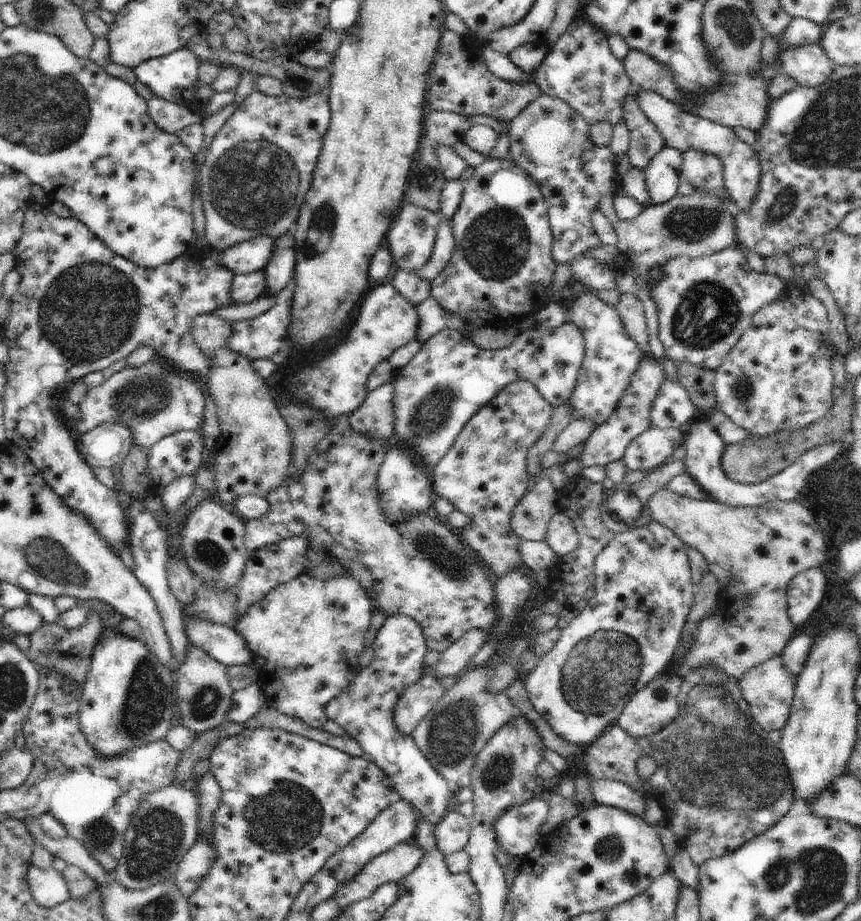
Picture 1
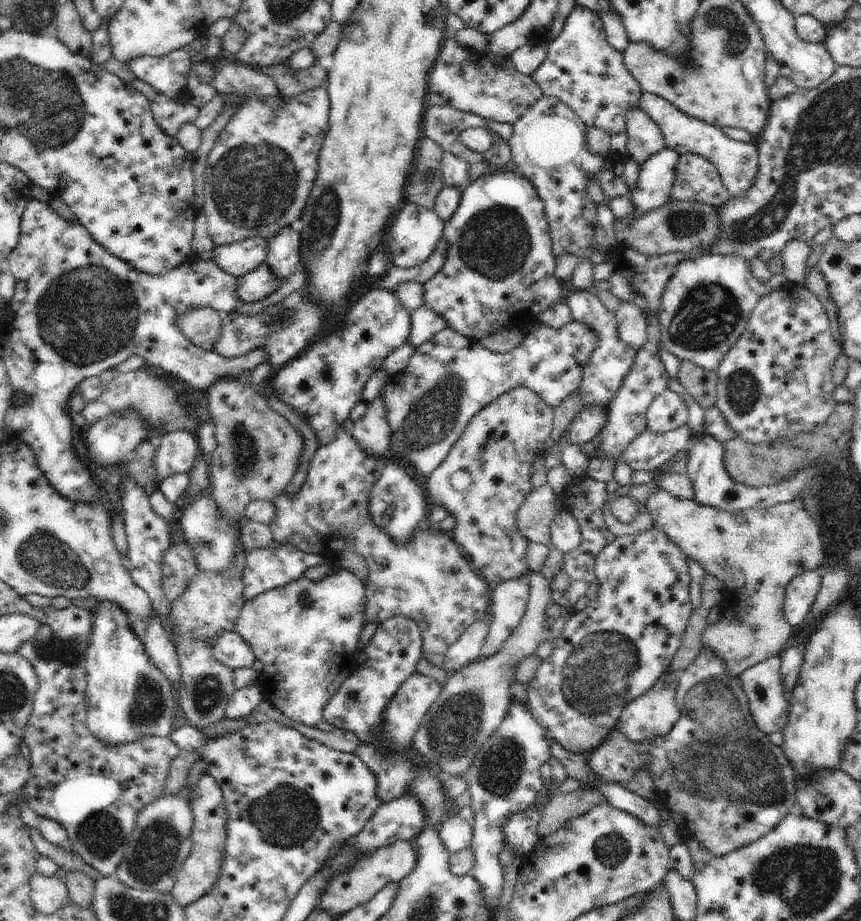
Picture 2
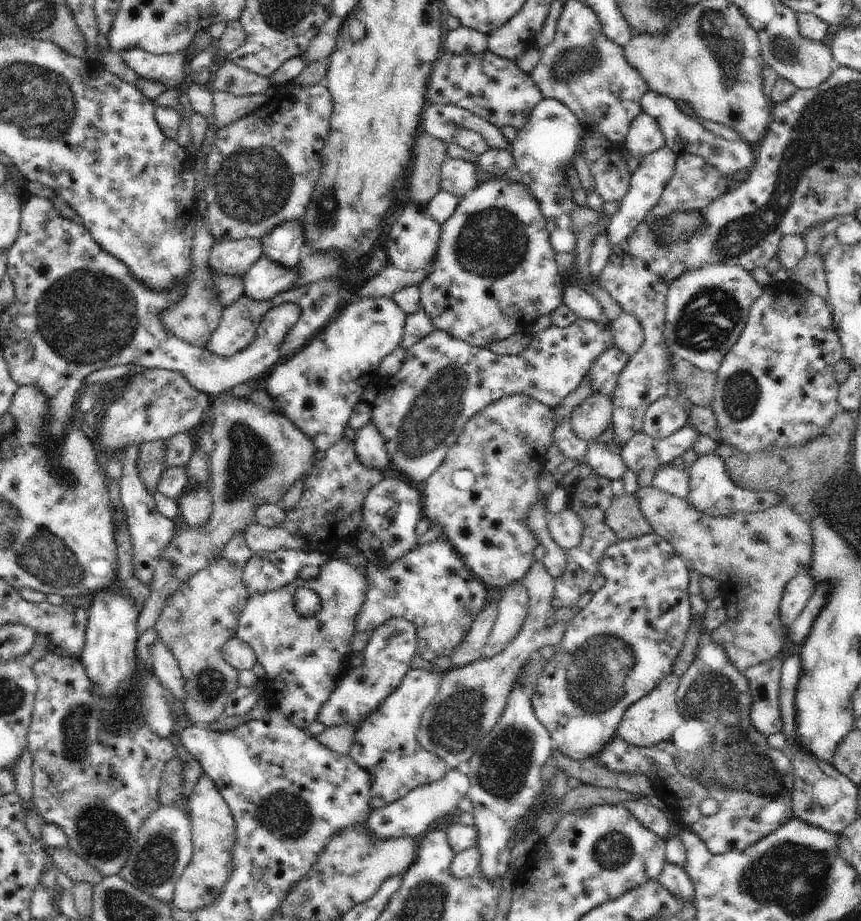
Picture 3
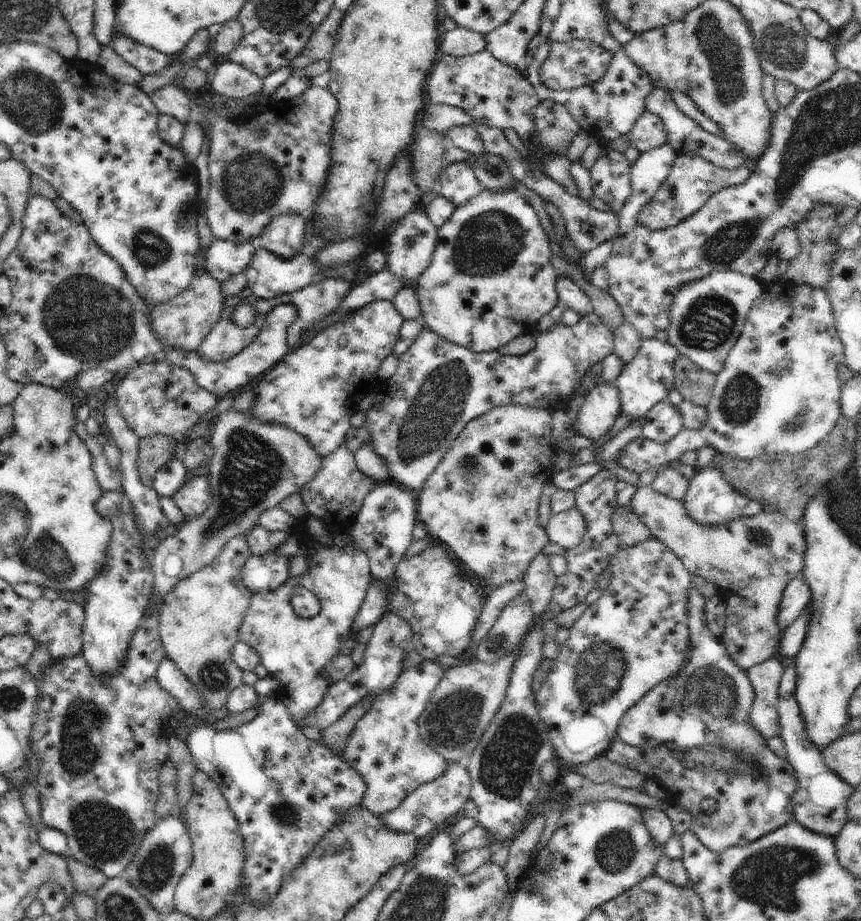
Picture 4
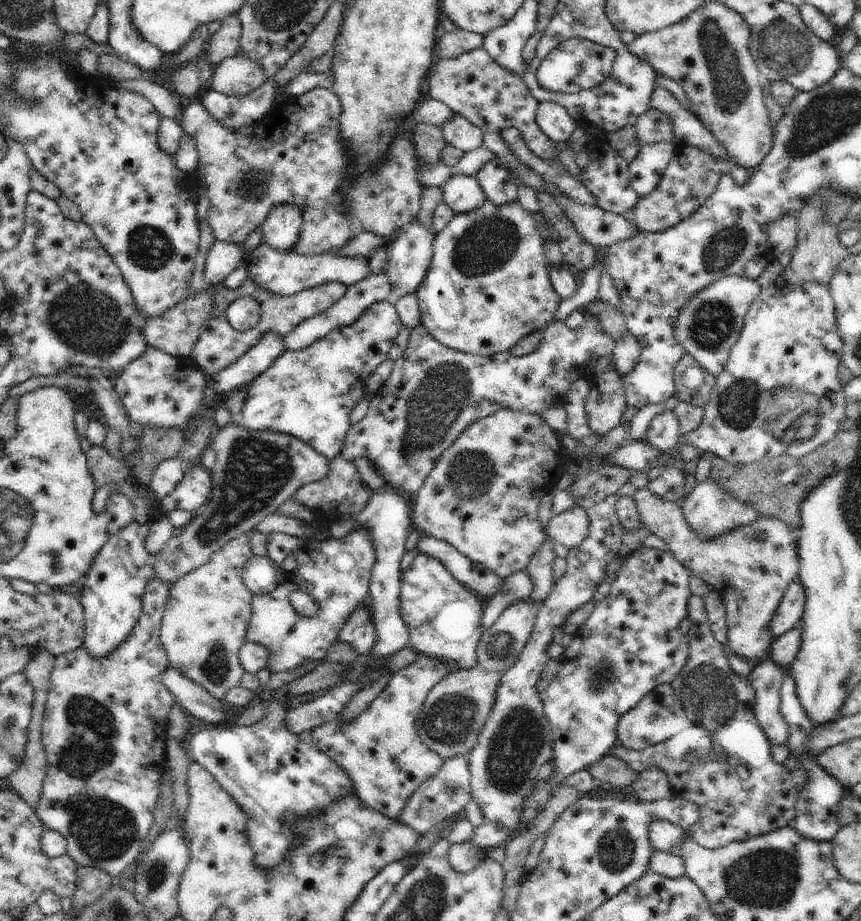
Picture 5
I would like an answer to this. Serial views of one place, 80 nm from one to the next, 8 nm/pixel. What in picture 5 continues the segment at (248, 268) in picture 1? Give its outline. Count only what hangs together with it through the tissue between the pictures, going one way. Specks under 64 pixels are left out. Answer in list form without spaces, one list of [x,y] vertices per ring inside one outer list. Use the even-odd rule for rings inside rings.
[[[215,241],[206,258],[204,281],[207,284],[220,284],[250,256],[245,253],[244,245],[236,245],[225,241]]]

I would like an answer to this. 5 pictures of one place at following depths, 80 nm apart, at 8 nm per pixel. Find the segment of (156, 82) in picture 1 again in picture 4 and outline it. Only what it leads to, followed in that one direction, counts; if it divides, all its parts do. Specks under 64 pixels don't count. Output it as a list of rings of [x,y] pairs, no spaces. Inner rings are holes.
[[[124,36],[113,38],[112,48],[116,54],[133,68],[136,68],[143,76],[160,72],[174,60],[174,56],[160,53]]]

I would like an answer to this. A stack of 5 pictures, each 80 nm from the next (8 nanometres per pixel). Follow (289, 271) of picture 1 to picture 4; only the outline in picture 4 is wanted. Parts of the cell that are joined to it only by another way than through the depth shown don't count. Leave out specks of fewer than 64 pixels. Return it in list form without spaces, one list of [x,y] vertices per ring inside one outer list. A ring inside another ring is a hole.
[[[280,214],[279,217],[272,218],[256,242],[278,257],[292,259],[302,251],[305,222],[305,215]]]

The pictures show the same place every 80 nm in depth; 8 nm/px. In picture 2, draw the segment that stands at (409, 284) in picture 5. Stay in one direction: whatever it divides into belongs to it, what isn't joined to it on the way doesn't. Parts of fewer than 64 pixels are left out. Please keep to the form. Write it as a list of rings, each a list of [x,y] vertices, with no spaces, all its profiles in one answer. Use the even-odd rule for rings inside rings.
[[[408,202],[395,218],[384,238],[392,264],[405,270],[423,265],[432,256],[438,241],[443,238],[445,222],[432,209]]]

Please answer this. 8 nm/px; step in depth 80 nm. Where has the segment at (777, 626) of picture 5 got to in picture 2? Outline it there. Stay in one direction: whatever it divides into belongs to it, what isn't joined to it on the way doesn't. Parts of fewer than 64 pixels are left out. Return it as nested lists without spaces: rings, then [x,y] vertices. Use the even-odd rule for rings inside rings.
[[[806,571],[796,575],[785,588],[784,618],[790,626],[798,626],[811,609],[820,590],[822,571]]]

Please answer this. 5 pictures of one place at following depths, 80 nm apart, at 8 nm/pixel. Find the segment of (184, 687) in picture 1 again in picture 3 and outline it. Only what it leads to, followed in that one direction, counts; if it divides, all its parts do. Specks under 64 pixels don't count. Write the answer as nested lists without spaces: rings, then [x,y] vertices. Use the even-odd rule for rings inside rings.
[[[236,533],[227,543],[219,557],[208,563],[202,570],[192,575],[172,596],[168,597],[156,624],[160,639],[179,662],[179,669],[186,679],[187,699],[185,710],[194,725],[208,727],[214,721],[221,718],[224,712],[227,698],[240,685],[238,684],[237,668],[234,668],[227,660],[224,660],[227,642],[235,636],[237,624],[247,600],[250,598],[243,581],[243,570],[253,552],[248,548],[243,533]]]

